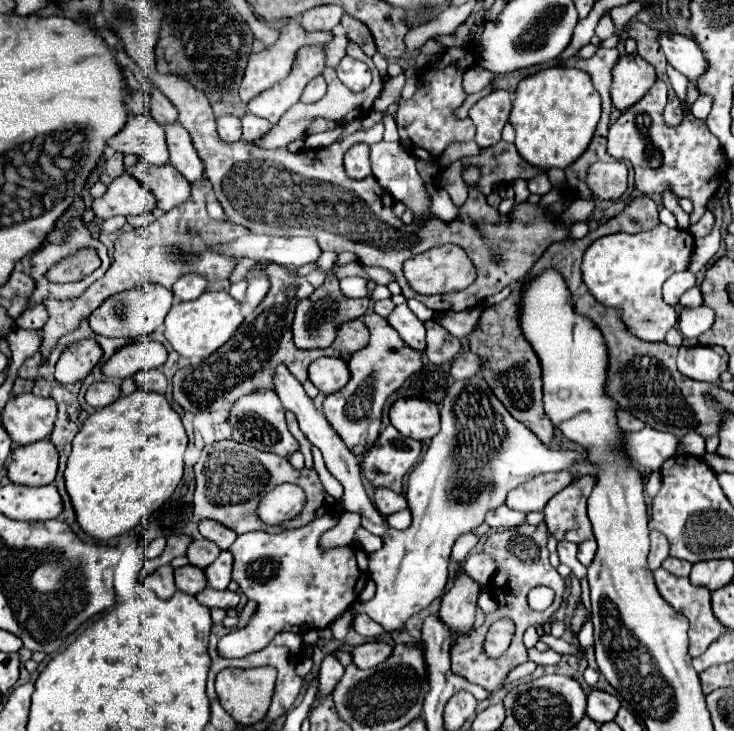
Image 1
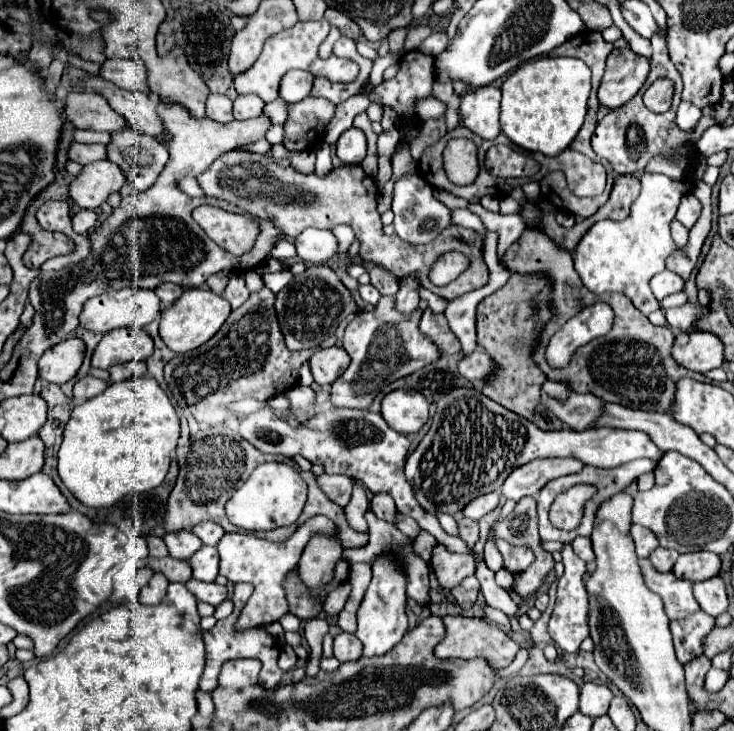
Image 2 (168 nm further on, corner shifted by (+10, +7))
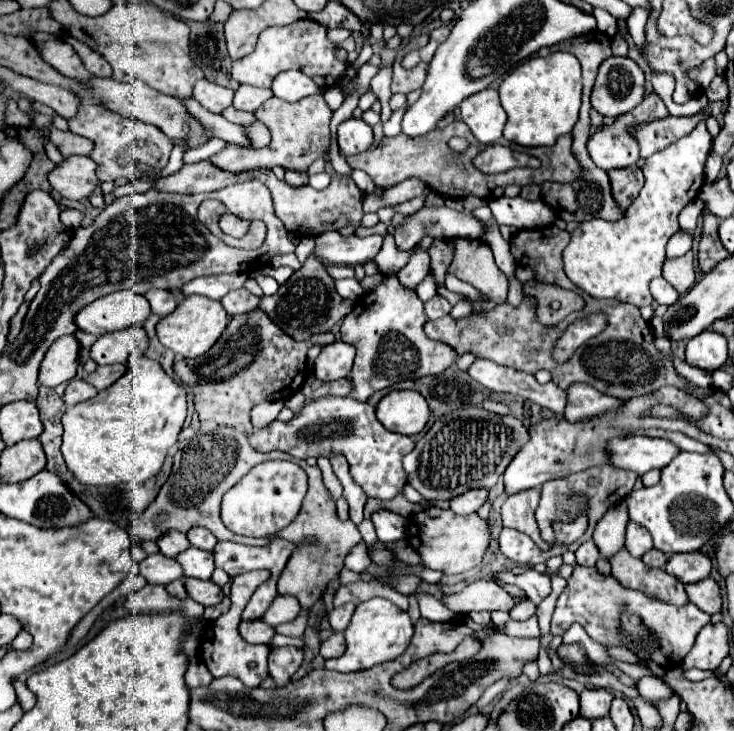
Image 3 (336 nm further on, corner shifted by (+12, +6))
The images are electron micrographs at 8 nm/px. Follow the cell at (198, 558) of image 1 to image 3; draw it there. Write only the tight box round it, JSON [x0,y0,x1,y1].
[156,530,190,558]

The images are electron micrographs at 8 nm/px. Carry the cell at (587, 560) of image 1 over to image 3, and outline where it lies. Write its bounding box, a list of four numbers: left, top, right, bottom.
[576,540,600,566]

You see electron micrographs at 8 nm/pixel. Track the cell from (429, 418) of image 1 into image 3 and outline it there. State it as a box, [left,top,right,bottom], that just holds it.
[376,390,430,436]

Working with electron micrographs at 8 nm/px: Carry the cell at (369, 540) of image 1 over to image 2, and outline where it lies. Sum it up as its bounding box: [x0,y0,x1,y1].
[344,485,368,533]

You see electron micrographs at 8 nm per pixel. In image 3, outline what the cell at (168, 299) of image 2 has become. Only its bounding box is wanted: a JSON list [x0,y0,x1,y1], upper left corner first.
[144,290,176,316]

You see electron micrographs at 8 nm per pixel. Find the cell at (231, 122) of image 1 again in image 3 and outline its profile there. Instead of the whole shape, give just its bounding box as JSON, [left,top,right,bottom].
[194,78,234,114]

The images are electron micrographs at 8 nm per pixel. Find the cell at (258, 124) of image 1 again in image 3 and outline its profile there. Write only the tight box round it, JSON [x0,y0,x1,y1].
[234,86,272,112]

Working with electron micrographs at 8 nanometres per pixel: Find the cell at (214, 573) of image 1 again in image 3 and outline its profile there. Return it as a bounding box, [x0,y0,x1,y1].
[176,546,214,580]

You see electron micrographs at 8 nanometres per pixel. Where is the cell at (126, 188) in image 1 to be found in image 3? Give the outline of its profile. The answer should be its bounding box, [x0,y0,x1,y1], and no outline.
[48,156,98,198]

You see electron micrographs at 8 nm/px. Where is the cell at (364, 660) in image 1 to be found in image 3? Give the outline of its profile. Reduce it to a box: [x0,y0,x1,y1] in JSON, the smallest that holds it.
[320,632,346,658]

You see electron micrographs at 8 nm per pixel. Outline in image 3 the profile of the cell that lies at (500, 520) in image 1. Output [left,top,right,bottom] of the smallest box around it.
[450,488,488,514]

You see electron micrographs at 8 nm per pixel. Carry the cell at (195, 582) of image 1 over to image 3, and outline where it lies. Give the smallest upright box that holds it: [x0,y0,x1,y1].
[138,552,182,584]

